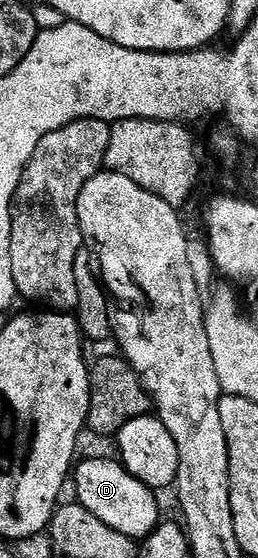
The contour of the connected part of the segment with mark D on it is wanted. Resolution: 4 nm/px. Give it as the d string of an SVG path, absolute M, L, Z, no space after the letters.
M80 460L73 471L73 486L77 491L76 500L82 507L94 513L99 521L116 529L134 541L143 541L152 534L161 521L159 503L154 488L146 486L131 474L120 460Z

